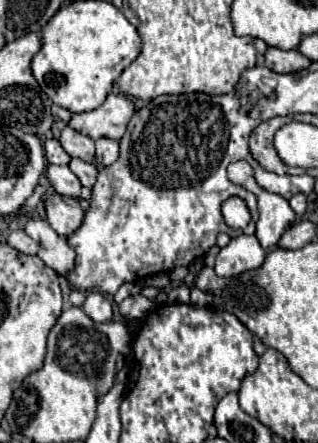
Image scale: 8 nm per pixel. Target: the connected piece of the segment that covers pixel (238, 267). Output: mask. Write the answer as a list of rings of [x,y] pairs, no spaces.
[[[242,233],[230,239],[230,243],[220,249],[214,271],[220,277],[232,277],[260,267],[264,263],[264,257],[266,257],[266,251],[260,247],[258,239],[254,235]]]

